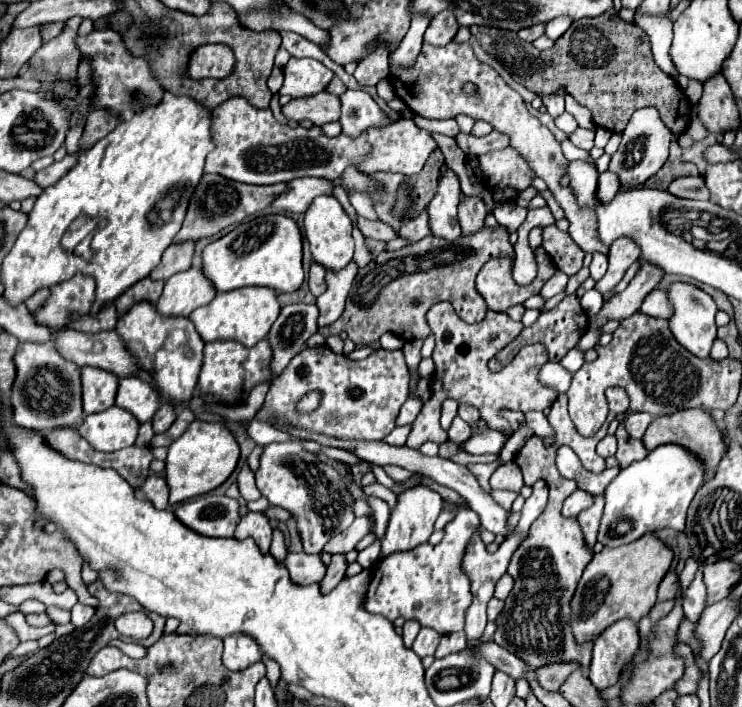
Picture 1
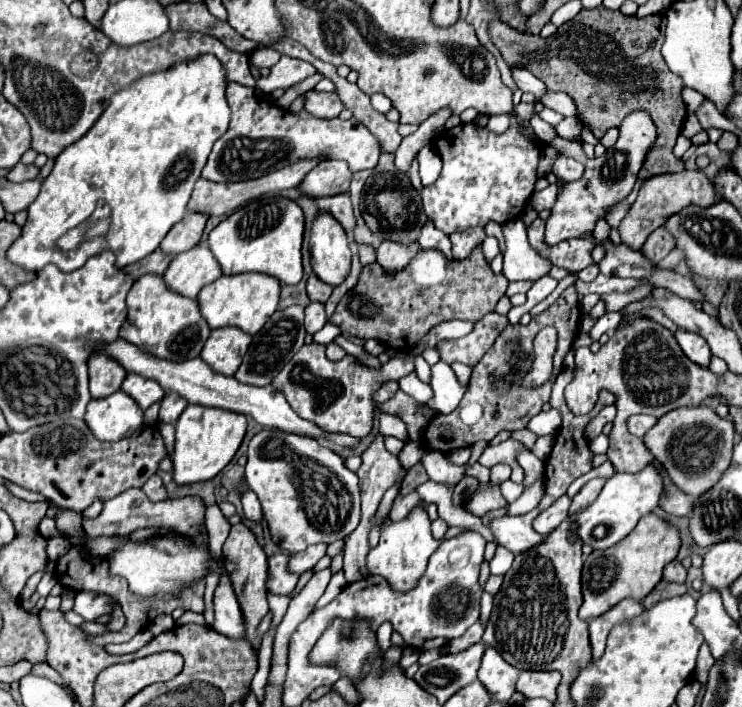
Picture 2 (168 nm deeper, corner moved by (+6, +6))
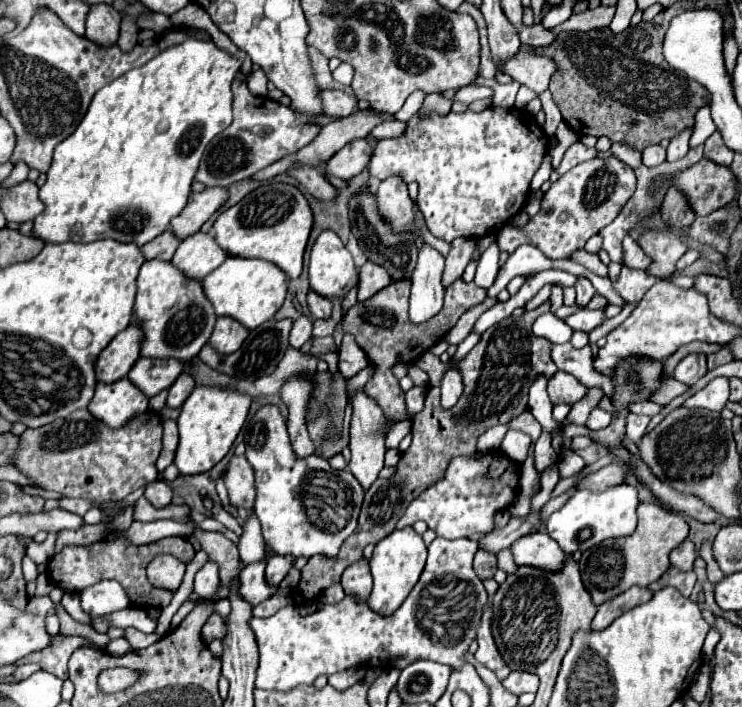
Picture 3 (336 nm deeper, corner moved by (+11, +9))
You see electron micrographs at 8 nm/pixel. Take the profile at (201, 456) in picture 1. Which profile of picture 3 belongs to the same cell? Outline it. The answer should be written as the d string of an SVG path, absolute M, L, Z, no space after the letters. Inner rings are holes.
M195 386L189 398L181 406L177 418L179 424L179 446L175 454L175 466L181 474L201 474L211 470L217 462L225 458L233 446L241 426L245 424L249 412L251 396L239 394L231 388L217 386Z

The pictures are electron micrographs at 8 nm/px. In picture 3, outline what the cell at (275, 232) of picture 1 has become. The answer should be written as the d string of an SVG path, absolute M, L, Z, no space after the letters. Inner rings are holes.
M261 184L233 208L221 212L213 224L215 242L239 258L259 258L281 268L291 280L299 278L303 252L313 226L313 214L305 196L291 184Z

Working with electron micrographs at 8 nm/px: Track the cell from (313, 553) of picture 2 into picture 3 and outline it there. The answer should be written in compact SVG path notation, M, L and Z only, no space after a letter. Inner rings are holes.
M279 554L269 556L267 570L265 570L267 582L279 584L287 576L287 572L293 568L293 562L295 562L295 558L289 558L289 556L279 556Z

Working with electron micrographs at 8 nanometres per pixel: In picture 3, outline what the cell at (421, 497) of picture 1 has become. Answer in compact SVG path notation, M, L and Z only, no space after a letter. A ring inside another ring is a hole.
M413 528L393 530L393 534L385 536L379 544L375 544L373 556L369 560L373 576L373 592L369 596L369 606L379 614L391 614L393 610L397 610L403 604L403 600L409 596L413 586L417 584L421 570L425 566L425 558L427 558L427 546Z

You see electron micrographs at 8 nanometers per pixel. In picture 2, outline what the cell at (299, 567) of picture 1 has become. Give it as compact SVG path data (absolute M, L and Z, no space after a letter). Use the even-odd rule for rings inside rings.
M286 553L272 555L268 559L268 579L266 579L266 591L274 595L290 595L298 583L300 575L286 573Z

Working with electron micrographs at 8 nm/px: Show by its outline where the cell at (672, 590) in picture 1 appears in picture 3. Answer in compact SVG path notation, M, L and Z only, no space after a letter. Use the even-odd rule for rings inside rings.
M689 540L681 542L681 544L669 554L671 566L675 566L677 570L691 570L695 558L697 558L695 546L693 546L693 542L689 542Z

